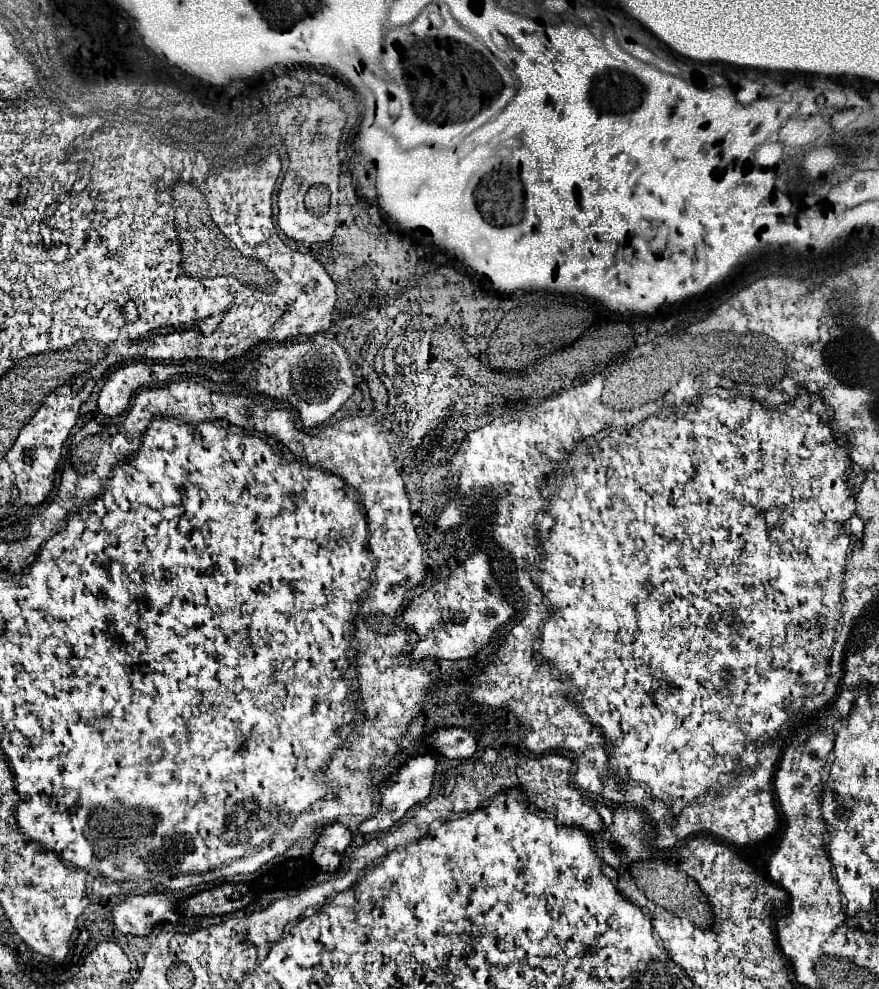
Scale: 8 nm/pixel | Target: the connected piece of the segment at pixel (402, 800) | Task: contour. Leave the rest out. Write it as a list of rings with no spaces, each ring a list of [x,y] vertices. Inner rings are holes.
[[[421,755],[421,757],[409,759],[397,773],[389,775],[385,785],[379,789],[379,795],[381,795],[380,811],[375,817],[363,821],[358,826],[358,830],[363,834],[368,834],[388,829],[394,825],[395,821],[401,820],[411,807],[424,802],[431,791],[431,779],[435,775],[435,765],[437,765],[437,761],[433,755]]]

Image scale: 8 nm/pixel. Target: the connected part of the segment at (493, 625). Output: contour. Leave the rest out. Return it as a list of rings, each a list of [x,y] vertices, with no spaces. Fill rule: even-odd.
[[[475,551],[473,557],[459,565],[449,579],[435,583],[429,591],[425,591],[409,603],[409,607],[403,613],[407,623],[411,623],[413,629],[427,639],[415,643],[415,649],[409,655],[413,661],[467,659],[489,643],[493,631],[514,614],[514,608],[501,598],[500,593],[489,593],[489,586],[485,585],[485,581],[490,581],[491,584],[494,579],[491,574],[487,555],[483,551]],[[475,567],[483,567],[483,575]]]

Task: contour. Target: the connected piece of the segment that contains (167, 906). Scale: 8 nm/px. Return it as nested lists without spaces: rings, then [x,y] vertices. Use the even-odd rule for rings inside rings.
[[[163,893],[135,895],[111,909],[115,929],[125,935],[145,937],[157,923],[177,923],[177,901],[165,897]]]

